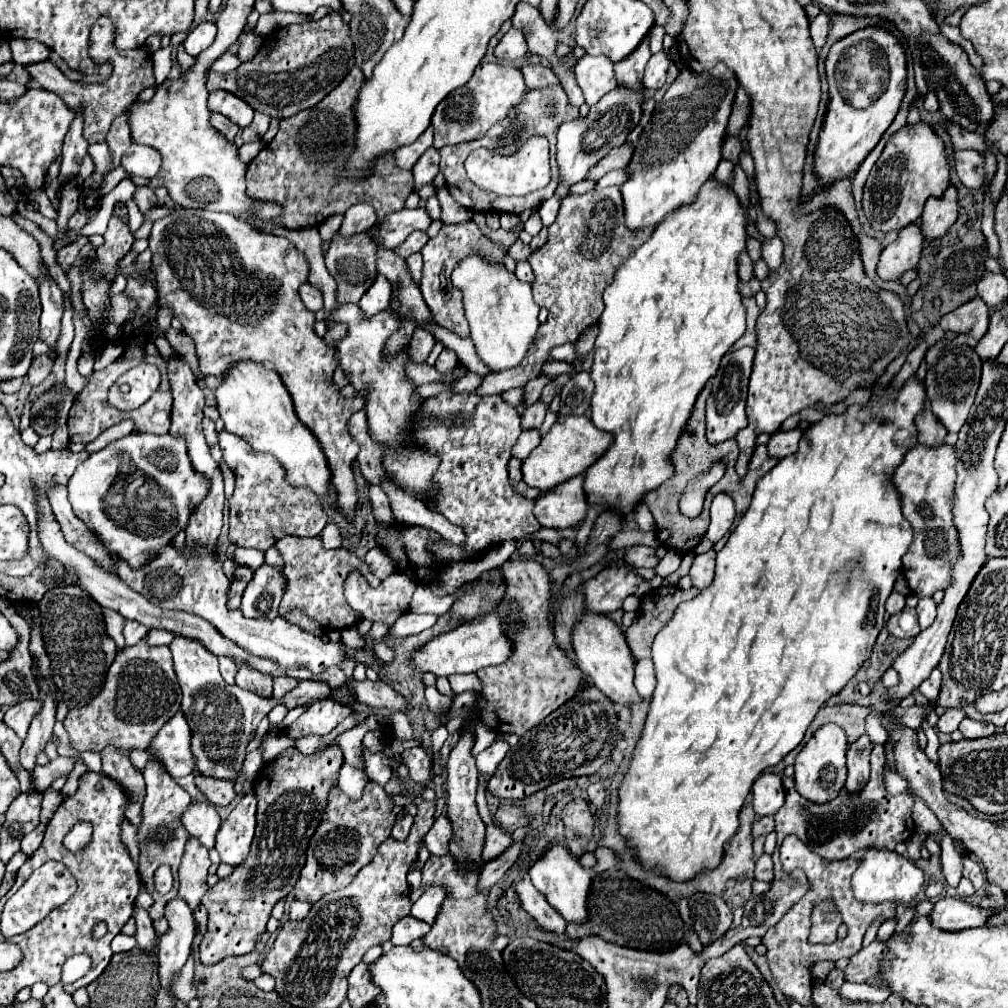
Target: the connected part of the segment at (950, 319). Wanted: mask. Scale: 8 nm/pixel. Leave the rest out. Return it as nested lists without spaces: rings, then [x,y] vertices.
[[[974,298],[960,308],[952,310],[950,314],[942,316],[940,328],[944,332],[954,332],[954,334],[968,334],[976,340],[986,334],[986,326],[990,322],[990,308],[982,302],[982,298]]]

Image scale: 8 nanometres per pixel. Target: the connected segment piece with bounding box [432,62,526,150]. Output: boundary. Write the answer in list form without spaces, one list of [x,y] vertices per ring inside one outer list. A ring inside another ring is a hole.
[[[480,62],[468,86],[452,90],[442,100],[442,104],[438,104],[432,116],[434,148],[440,150],[446,144],[460,144],[460,142],[470,142],[474,138],[482,138],[482,134],[486,134],[490,126],[500,122],[500,118],[504,118],[506,112],[512,110],[516,102],[520,102],[524,92],[526,84],[522,82],[522,72],[516,66]]]

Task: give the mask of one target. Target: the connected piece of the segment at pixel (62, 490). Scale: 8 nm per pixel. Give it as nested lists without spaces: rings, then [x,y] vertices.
[[[58,484],[52,490],[48,490],[48,500],[52,504],[52,512],[62,528],[66,542],[70,546],[74,546],[76,550],[84,552],[88,558],[92,558],[96,562],[96,566],[100,566],[104,572],[116,574],[116,560],[108,554],[108,550],[102,548],[102,544],[96,542],[96,536],[86,528],[86,524],[76,518],[74,510],[68,502],[66,486]]]

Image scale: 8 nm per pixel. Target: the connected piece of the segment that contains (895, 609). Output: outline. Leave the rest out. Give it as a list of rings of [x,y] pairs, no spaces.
[[[892,592],[886,600],[886,612],[888,614],[898,614],[904,610],[904,606],[906,606],[906,598],[900,592]]]

